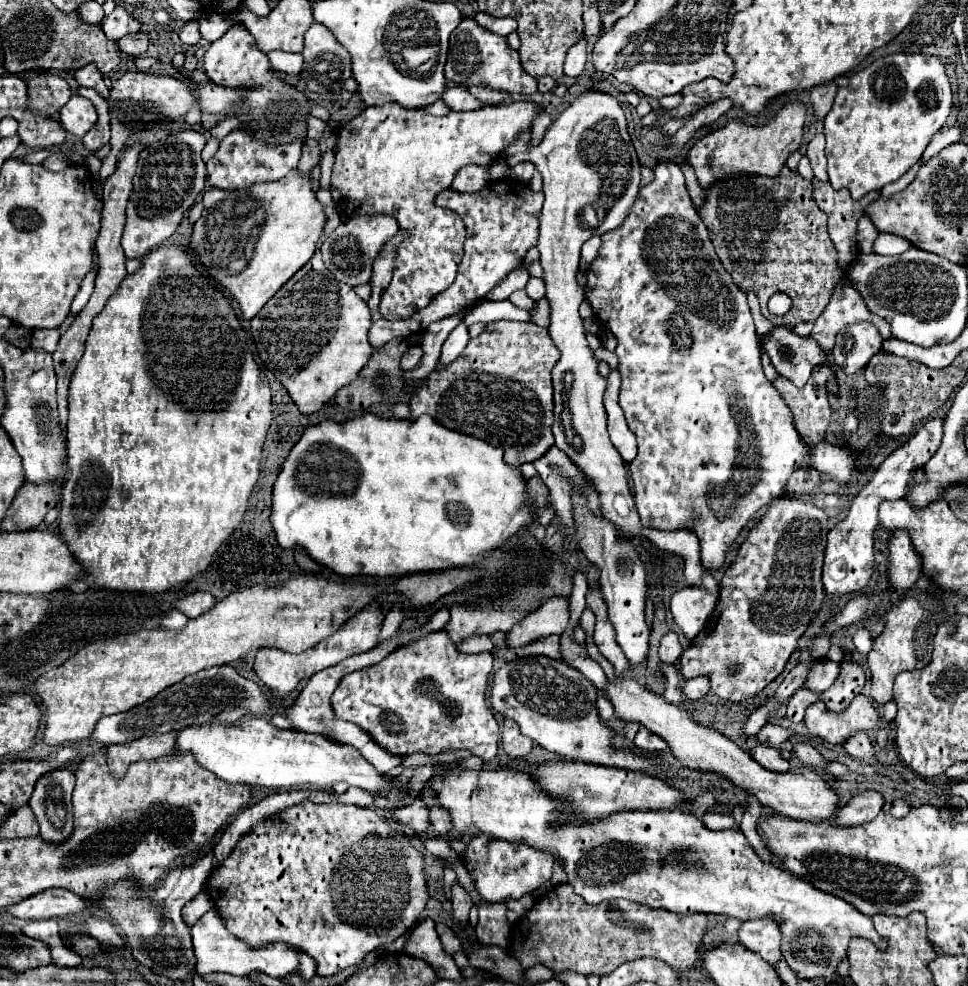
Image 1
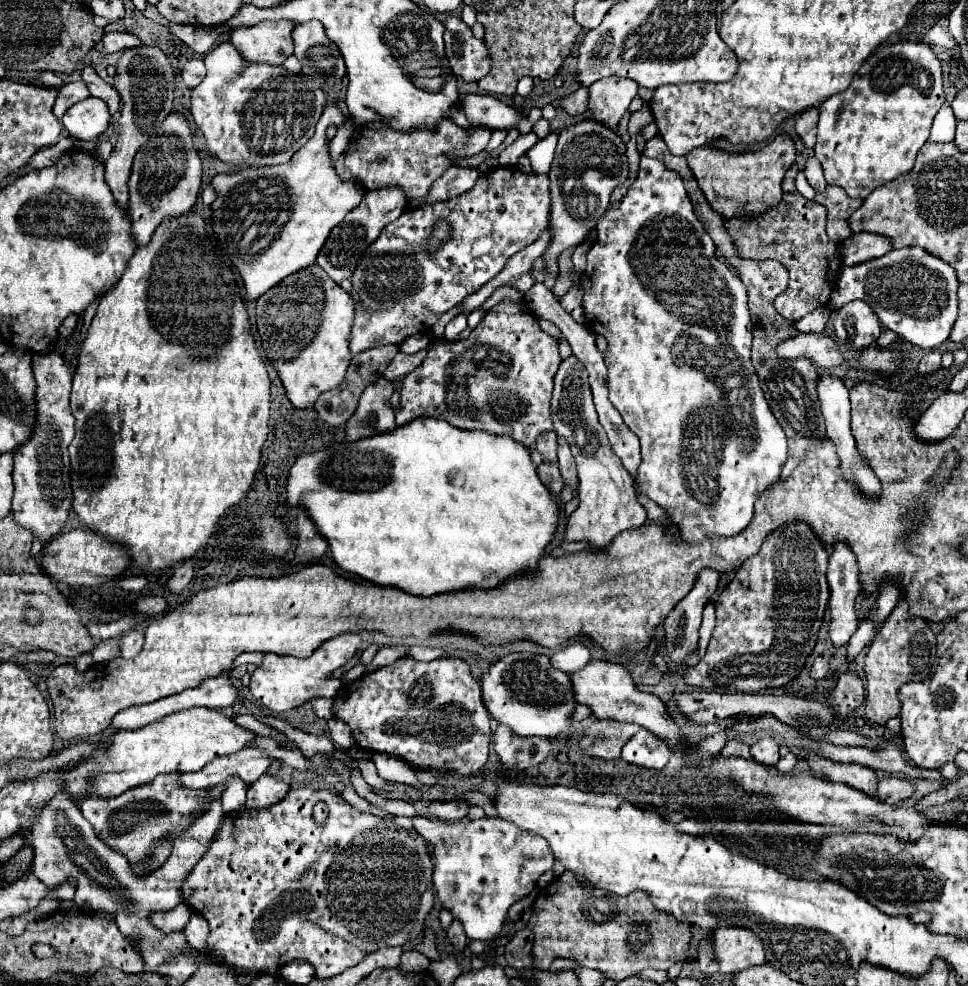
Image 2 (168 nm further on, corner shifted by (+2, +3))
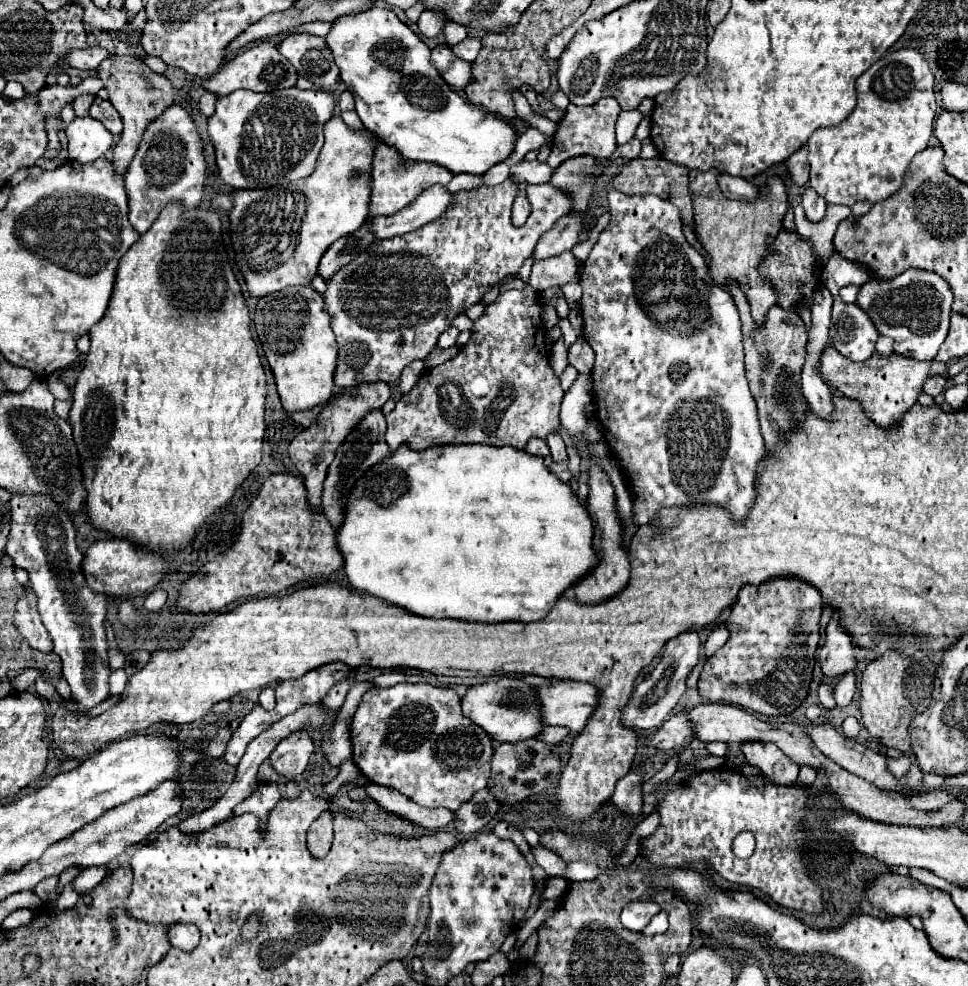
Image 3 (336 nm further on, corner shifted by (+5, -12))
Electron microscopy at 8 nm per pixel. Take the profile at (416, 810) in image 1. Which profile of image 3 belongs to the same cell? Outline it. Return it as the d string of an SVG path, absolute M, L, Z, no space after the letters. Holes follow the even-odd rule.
M481 789L473 795L473 799L463 803L455 811L455 829L457 833L469 837L485 829L485 825L495 821L497 815L499 815L497 799L487 789Z

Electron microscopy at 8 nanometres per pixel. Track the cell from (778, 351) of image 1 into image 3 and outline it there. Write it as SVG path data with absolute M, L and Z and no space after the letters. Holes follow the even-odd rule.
M829 345L819 361L819 373L825 381L829 381L831 387L837 387L845 397L859 399L865 413L879 425L891 425L901 419L901 415L917 403L917 395L921 393L923 381L931 375L945 373L947 365L941 361L929 361L921 363L917 359L905 359L903 355L893 353L889 359L873 353L871 359L863 363L853 363L847 357L843 357L839 351L835 351L833 345Z

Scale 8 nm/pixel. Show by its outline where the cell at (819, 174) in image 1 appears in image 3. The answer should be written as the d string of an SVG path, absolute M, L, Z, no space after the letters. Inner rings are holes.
M811 187L805 189L805 193L801 195L801 205L805 209L805 215L809 221L821 221L823 215L825 215L825 209L827 209L827 203L821 195L817 195Z

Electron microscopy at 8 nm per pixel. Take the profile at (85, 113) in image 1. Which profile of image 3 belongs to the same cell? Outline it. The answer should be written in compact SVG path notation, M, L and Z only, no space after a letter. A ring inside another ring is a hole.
M75 117L65 133L69 139L69 159L77 163L91 163L113 145L113 135L93 117Z

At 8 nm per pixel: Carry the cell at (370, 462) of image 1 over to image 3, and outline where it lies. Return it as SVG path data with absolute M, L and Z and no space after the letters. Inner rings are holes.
M401 445L387 459L373 465L359 477L353 489L345 497L347 505L343 511L343 521L337 527L337 547L343 555L343 571L353 589L367 593L393 605L399 605L421 617L451 617L451 619L469 619L479 623L497 623L497 621L537 621L543 619L557 597L573 585L589 567L595 563L595 551L591 545L593 523L583 505L577 503L573 489L567 483L561 483L549 467L545 467L541 457L533 457L525 451L513 447L495 447L495 445L433 445L423 451L415 451L409 445Z

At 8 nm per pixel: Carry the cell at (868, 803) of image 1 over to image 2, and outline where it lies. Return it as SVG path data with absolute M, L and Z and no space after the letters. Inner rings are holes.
M894 776L882 778L880 784L878 784L878 790L880 790L878 800L886 802L886 804L898 804L900 800L910 798L916 792L916 788L912 786L910 780L900 780L900 778L894 778Z

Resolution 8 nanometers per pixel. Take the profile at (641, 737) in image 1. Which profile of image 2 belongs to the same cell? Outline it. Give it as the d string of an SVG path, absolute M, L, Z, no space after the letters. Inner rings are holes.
M640 728L622 748L622 760L640 768L648 768L648 770L656 770L660 772L670 758L672 750L668 748L668 744L664 740L660 740L658 736L654 736L652 732Z

